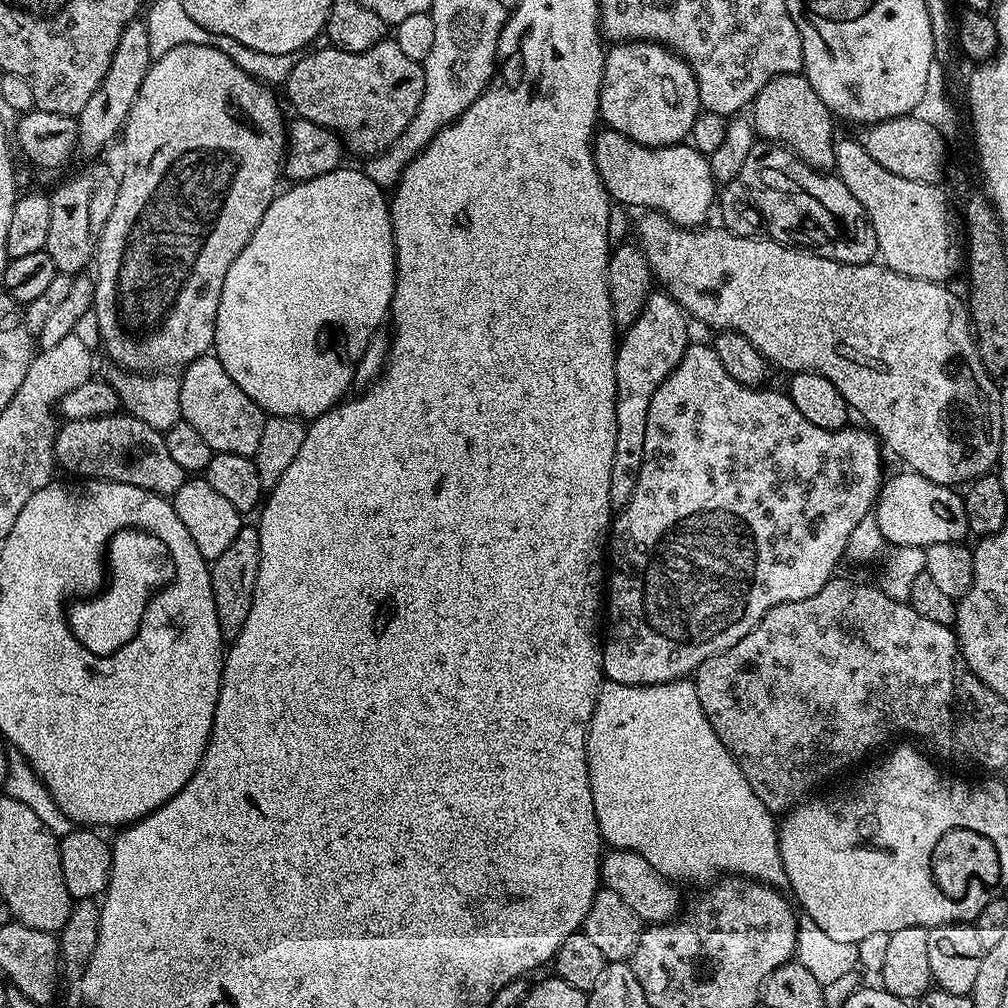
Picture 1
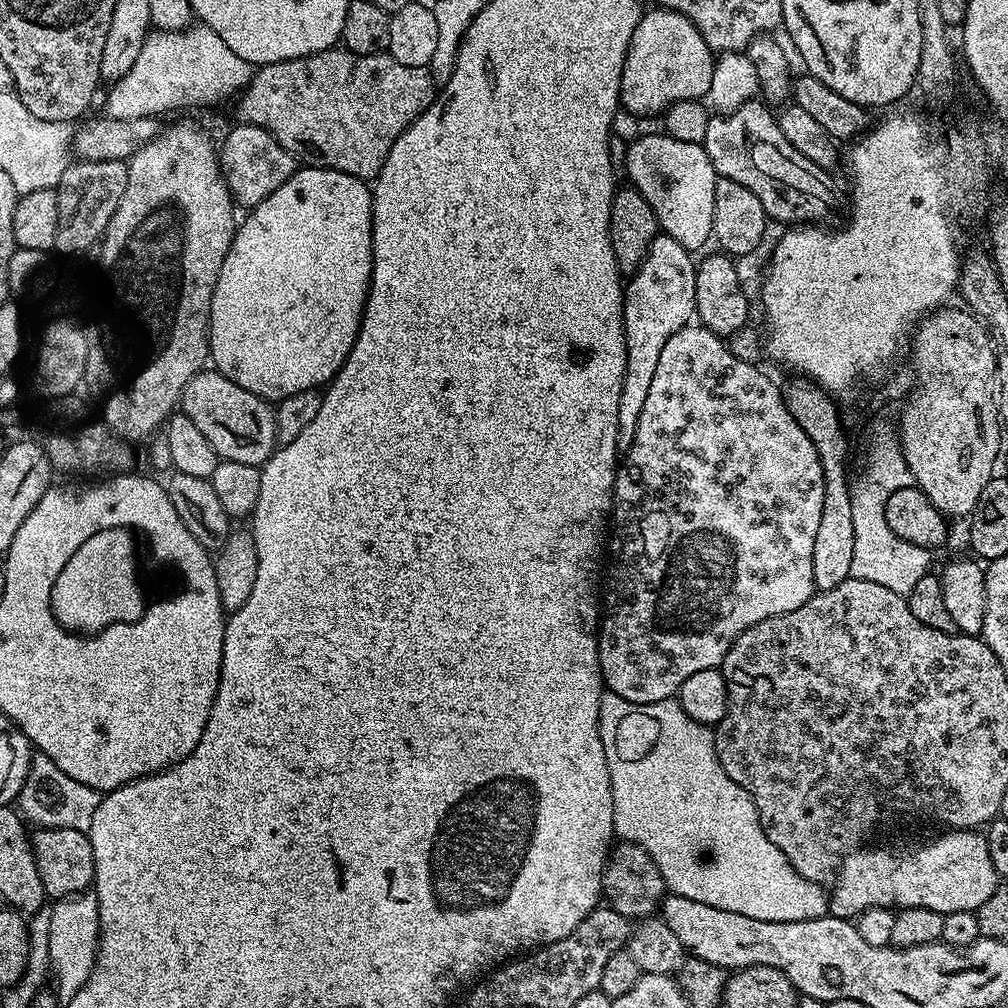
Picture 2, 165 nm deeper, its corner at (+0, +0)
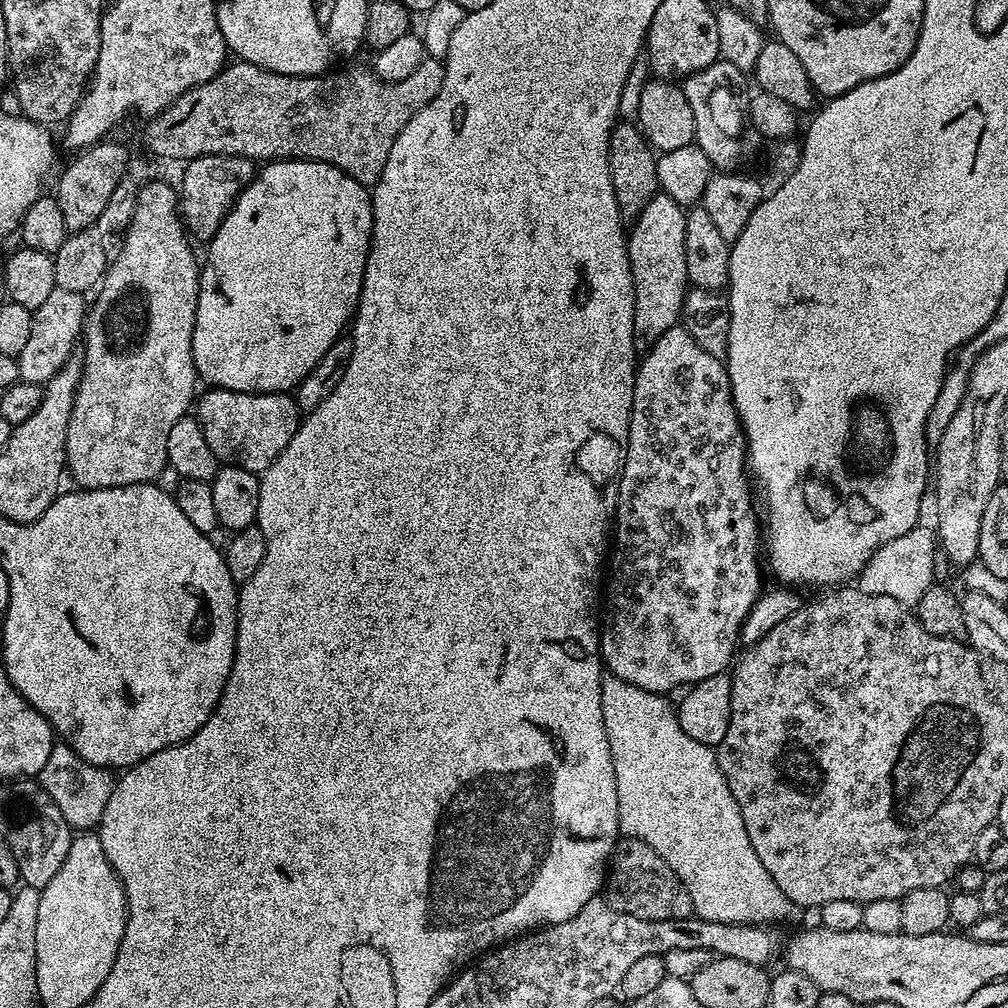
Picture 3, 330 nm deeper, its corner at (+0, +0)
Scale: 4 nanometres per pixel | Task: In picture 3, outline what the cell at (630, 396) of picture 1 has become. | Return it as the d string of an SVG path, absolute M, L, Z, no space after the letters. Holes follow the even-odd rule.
M658 194L631 221L627 233L628 261L632 263L634 282L634 342L637 349L647 350L666 330L677 327L681 319L684 296L690 285L686 274L686 212L674 198Z

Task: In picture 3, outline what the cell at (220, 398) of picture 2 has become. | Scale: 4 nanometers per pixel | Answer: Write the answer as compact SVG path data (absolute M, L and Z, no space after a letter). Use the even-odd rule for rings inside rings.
M212 388L202 396L195 405L194 415L200 421L202 434L206 434L206 442L210 442L210 450L214 450L217 461L237 464L257 474L263 474L274 458L286 450L302 419L295 399L283 392L235 392Z

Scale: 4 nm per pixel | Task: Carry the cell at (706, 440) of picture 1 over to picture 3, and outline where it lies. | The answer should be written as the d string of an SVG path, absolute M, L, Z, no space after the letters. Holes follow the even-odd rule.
M683 326L666 330L666 334L662 334L662 338L654 341L652 347L643 353L636 370L628 443L624 450L624 462L618 481L614 547L610 552L612 577L609 580L607 577L606 580L608 624L606 620L600 633L600 659L603 667L611 675L622 678L647 692L669 694L668 692L674 691L679 684L696 685L702 679L723 673L733 663L737 655L736 646L738 647L740 639L740 627L743 626L743 620L750 614L751 607L762 593L760 587L762 556L761 553L760 556L756 553L762 548L762 528L761 525L760 528L756 525L756 512L752 509L752 492L748 489L748 480L750 484L750 472L746 467L744 430L740 426L740 416L736 413L732 401L732 387L728 381L725 361L707 353Z

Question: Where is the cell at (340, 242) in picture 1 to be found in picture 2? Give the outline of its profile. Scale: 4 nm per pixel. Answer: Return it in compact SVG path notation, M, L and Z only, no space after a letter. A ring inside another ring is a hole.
M304 166L289 180L282 182L282 186L278 186L278 190L270 194L270 198L263 200L245 216L248 217L239 221L236 233L232 236L232 245L226 254L226 262L222 262L222 270L214 286L214 298L210 302L210 364L215 371L230 378L230 382L242 386L242 390L250 390L250 394L261 396L269 402L279 402L290 398L290 394L302 394L302 390L319 389L331 382L346 362L358 338L360 320L364 317L364 304L368 301L368 284L372 281L372 188L365 181L338 170Z

